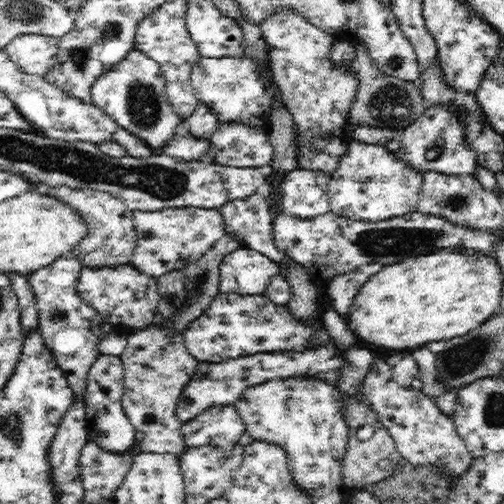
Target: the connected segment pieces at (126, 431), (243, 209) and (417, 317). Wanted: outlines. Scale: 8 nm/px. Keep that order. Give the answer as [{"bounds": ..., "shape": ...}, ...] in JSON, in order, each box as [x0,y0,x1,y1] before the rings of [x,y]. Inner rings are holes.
[{"bounds":[85,355,136,455],"shape":[[[100,355],[90,368],[85,389],[88,441],[116,455],[136,454],[136,431],[126,417],[121,398],[124,392],[124,366],[119,356]]]},{"bounds":[219,192,283,263],"shape":[[[264,192],[246,200],[233,200],[219,208],[224,231],[230,239],[256,250],[275,263],[283,258],[273,235],[273,218],[266,204]]]},{"bounds":[346,249,502,350],"shape":[[[442,249],[430,256],[406,258],[400,264],[384,266],[360,288],[347,312],[346,326],[356,337],[390,350],[464,336],[484,324],[492,312],[497,313],[502,284],[496,262],[480,253]]]}]

